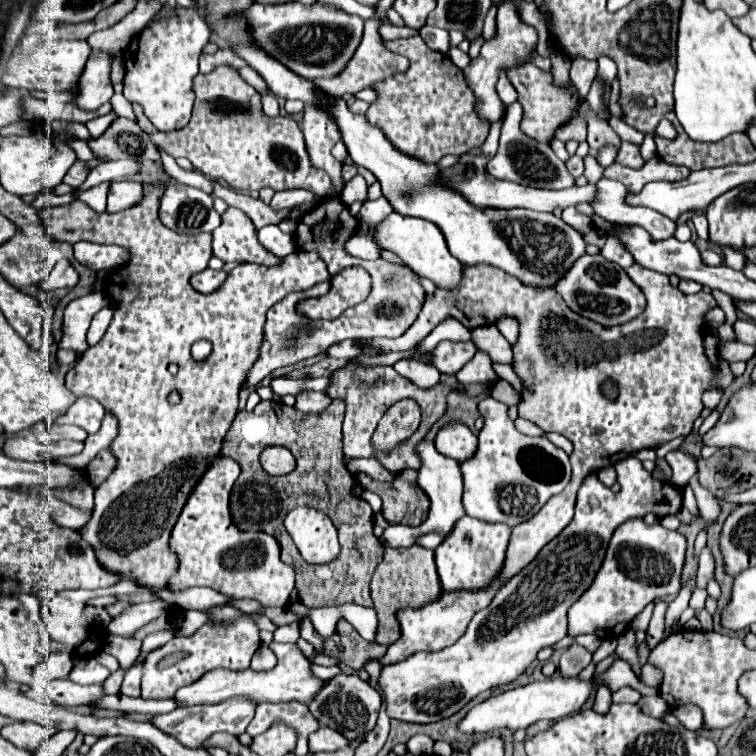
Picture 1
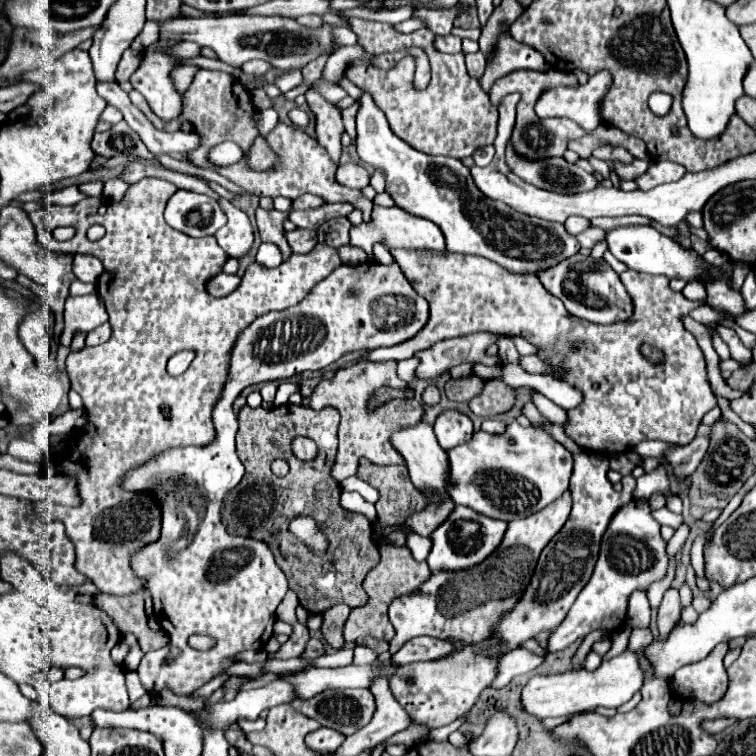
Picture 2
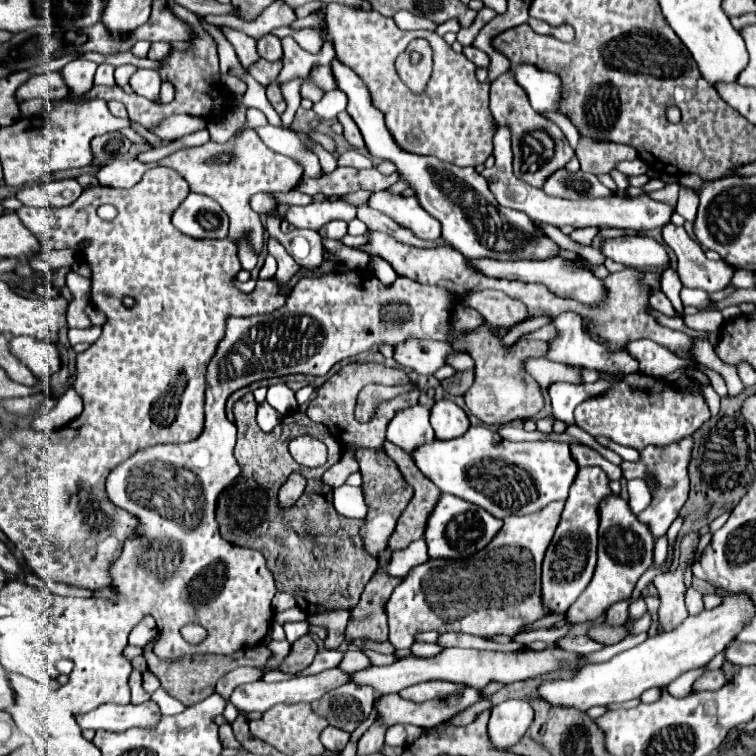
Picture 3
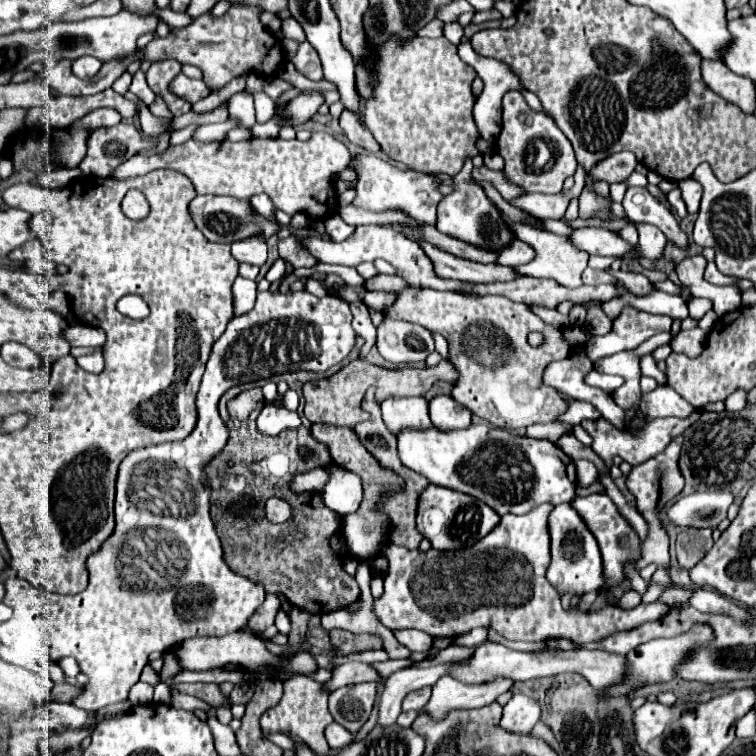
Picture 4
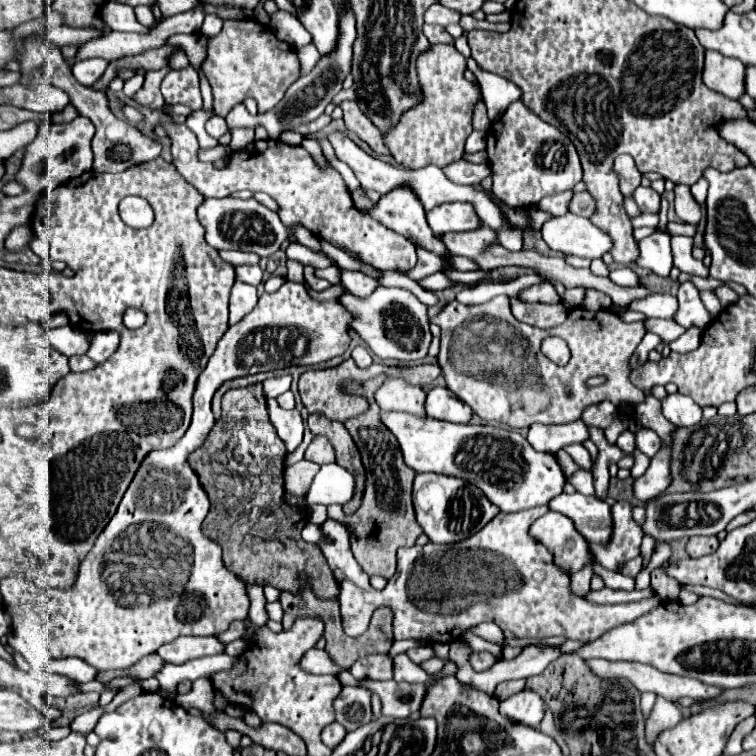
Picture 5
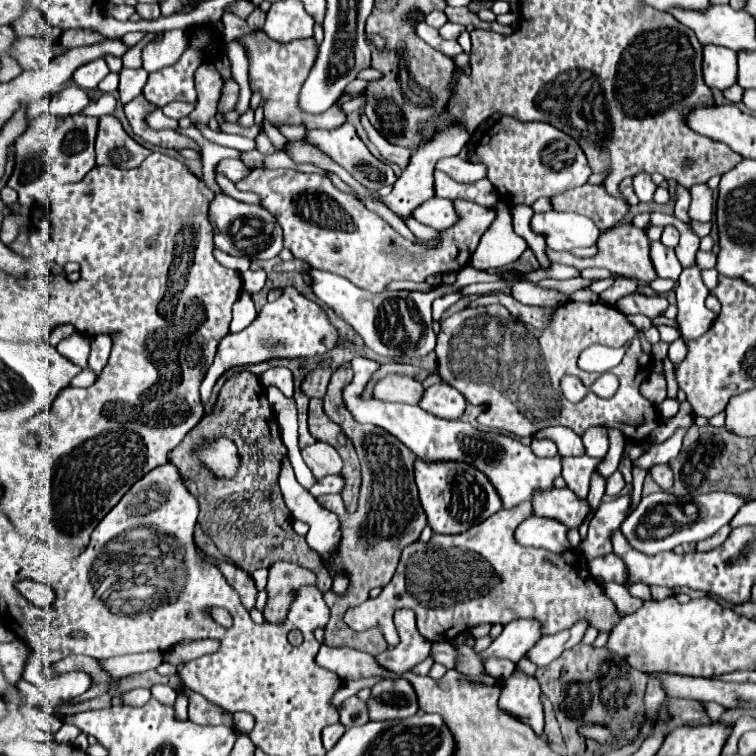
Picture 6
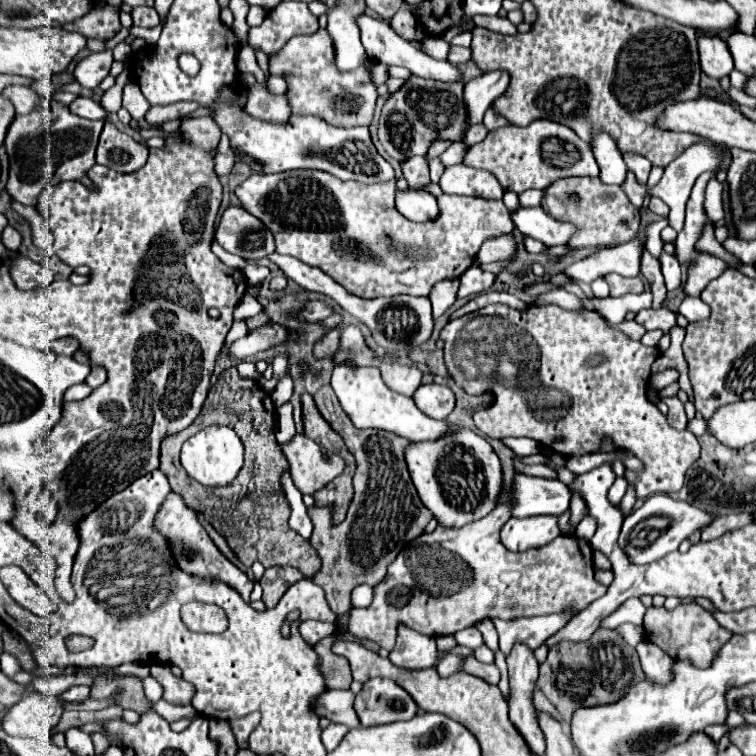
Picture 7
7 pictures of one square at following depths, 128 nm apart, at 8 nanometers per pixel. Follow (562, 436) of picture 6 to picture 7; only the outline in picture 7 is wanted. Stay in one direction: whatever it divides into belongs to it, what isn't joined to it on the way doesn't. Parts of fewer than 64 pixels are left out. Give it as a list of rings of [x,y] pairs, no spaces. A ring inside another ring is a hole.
[[[508,437],[501,441],[520,457],[537,454],[541,450],[541,445],[532,438]]]

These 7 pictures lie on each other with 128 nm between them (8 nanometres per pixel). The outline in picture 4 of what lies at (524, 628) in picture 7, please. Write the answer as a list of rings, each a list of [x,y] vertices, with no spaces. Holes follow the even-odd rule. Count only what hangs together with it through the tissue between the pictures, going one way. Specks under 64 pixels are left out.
[[[448,664],[430,666],[430,668],[402,668],[402,670],[394,672],[386,680],[382,696],[380,696],[378,724],[382,724],[382,726],[394,724],[400,714],[400,704],[408,692],[420,690],[424,686],[434,686],[446,674],[450,674]]]

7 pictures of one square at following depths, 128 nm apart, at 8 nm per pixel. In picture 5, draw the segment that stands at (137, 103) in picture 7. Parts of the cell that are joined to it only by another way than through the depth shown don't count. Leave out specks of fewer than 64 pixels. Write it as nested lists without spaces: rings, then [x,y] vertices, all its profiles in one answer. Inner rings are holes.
[[[164,122],[162,126],[172,140],[176,170],[182,172],[182,176],[204,196],[224,198],[236,190],[266,192],[278,202],[280,220],[286,222],[288,228],[294,228],[296,222],[298,226],[304,226],[314,236],[330,242],[332,246],[344,246],[356,258],[378,270],[402,272],[410,270],[416,264],[414,244],[410,240],[404,240],[404,236],[392,232],[372,216],[356,210],[342,176],[332,166],[318,168],[318,164],[314,164],[312,156],[302,146],[288,146],[280,140],[252,142],[236,152],[224,170],[214,170],[210,162],[200,162],[196,158],[198,140],[192,130],[176,122]]]

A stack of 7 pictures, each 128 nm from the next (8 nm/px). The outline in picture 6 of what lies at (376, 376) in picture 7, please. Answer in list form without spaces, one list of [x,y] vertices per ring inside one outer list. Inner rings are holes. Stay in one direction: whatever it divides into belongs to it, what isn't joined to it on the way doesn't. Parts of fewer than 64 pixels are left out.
[[[354,358],[352,360],[352,370],[354,378],[352,382],[344,388],[344,404],[352,418],[360,424],[374,424],[384,430],[388,430],[392,436],[396,436],[404,446],[408,446],[416,456],[426,458],[426,460],[464,460],[480,468],[494,488],[498,490],[504,508],[514,508],[520,502],[532,500],[534,490],[538,488],[552,488],[554,478],[560,476],[562,472],[562,456],[556,454],[554,458],[540,458],[536,456],[530,446],[522,444],[516,438],[502,436],[498,432],[480,432],[472,428],[470,424],[462,420],[444,420],[438,416],[432,416],[424,412],[420,406],[410,406],[410,404],[392,404],[384,400],[372,398],[362,398],[362,392],[366,384],[370,382],[372,374],[380,368],[378,362],[366,360],[366,358]]]

